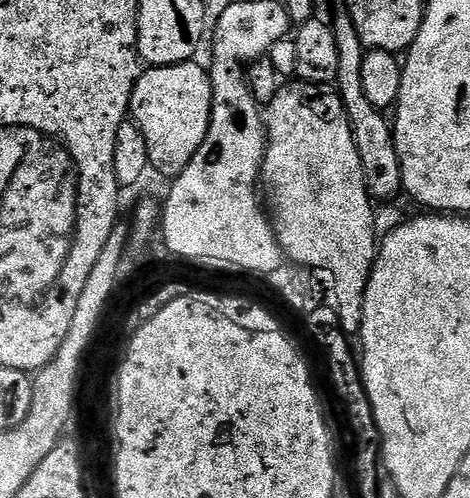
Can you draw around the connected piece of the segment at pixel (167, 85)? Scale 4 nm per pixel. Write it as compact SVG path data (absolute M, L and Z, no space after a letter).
M198 62L169 64L163 68L147 67L134 82L129 115L140 126L144 142L148 142L150 168L173 178L192 162L200 142L208 134L212 114L212 82L210 73Z

